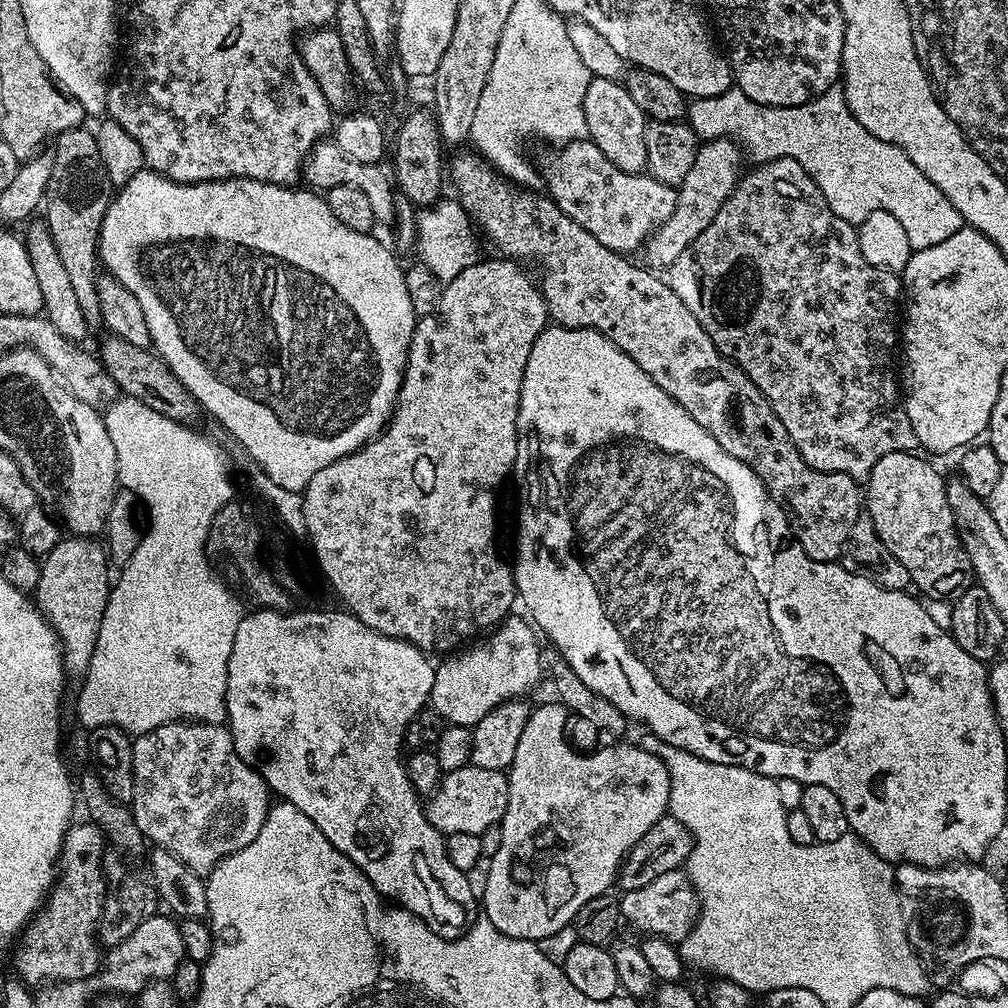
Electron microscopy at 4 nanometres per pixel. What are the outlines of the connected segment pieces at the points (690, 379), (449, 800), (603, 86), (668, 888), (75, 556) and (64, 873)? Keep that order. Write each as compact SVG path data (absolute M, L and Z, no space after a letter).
M467 151L454 157L452 162L450 160L450 184L456 187L455 195L471 219L477 225L480 223L481 230L504 251L501 253L505 257L517 262L533 260L540 267L544 277L539 277L538 283L549 317L562 328L592 328L607 336L659 388L666 390L666 394L670 394L670 398L674 398L674 402L678 402L682 410L686 410L686 414L702 426L702 430L711 434L726 454L734 454L738 462L746 462L746 466L758 474L772 500L778 502L788 515L792 534L810 559L839 561L850 530L854 530L854 522L862 514L862 488L857 480L837 472L819 472L804 461L790 434L786 434L786 426L778 422L778 414L774 414L762 390L758 390L743 370L734 361L726 359L718 346L710 342L710 334L702 330L702 322L690 314L690 309L682 303L678 294L674 294L667 279L660 277L659 280L655 271L639 263L631 264L627 255L602 246L590 230L582 230L574 218L562 214L551 196L539 196L539 191L513 184L504 179L483 156Z
M468 763L440 777L440 785L426 800L428 821L445 837L450 834L481 836L486 830L497 827L506 814L508 805L508 777L498 770L482 770L482 766Z
M593 76L590 86L586 86L586 98L582 102L582 110L586 114L587 139L592 140L594 146L598 146L598 150L602 150L602 154L606 154L606 158L610 158L614 166L618 166L618 170L643 173L647 169L648 159L644 138L646 117L642 110L638 110L634 98L630 98L627 87L621 81Z
M684 870L662 874L646 886L638 886L638 890L625 892L619 902L621 917L627 923L629 920L642 934L660 937L675 946L686 939L700 917L700 899Z
M73 535L60 539L58 546L54 546L54 550L50 550L50 554L43 557L40 564L34 600L60 639L64 666L71 675L73 672L74 675L83 677L87 673L94 646L98 642L98 630L106 614L110 591L107 566L106 548L99 539Z
M74 822L68 827L58 861L58 875L46 906L32 917L15 945L16 957L12 960L16 967L15 975L29 986L88 979L102 968L102 944L98 939L98 929L108 894L104 864L106 837L97 824L83 823Z

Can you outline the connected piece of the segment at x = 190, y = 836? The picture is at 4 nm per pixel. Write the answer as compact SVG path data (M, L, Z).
M203 722L163 724L149 732L139 733L133 739L132 753L134 754L134 794L130 801L130 807L134 814L134 822L140 824L142 834L155 847L164 848L170 854L174 854L174 858L186 862L186 866L190 866L190 870L207 874L211 872L212 867L219 860L226 858L230 854L234 854L238 850L242 850L242 846L250 846L250 842L254 842L254 838L258 838L258 830L262 830L262 826L268 817L268 809L270 807L268 796L270 797L270 789L266 781L249 764L242 762L242 758L238 758L238 754L234 750L232 733L228 731L224 724L205 724Z

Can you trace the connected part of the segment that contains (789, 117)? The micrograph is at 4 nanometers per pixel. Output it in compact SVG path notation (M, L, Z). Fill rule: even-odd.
M733 86L720 96L695 97L687 105L686 120L701 141L721 138L735 140L746 153L747 159L748 156L752 159L753 165L765 164L768 160L778 158L798 161L806 174L814 178L818 190L822 190L830 210L834 210L838 218L846 218L846 222L858 226L871 212L879 208L894 214L894 218L898 218L898 222L906 229L906 238L910 238L913 250L938 246L938 242L946 242L950 234L958 234L958 230L965 227L962 214L954 210L950 198L946 198L946 194L942 194L942 190L938 190L938 186L934 186L934 182L930 182L930 178L926 178L926 174L922 174L922 170L914 166L914 162L902 149L890 142L874 138L874 134L870 134L866 126L862 126L862 122L854 118L854 114L850 114L843 87L827 88L821 96L816 96L805 104L789 108L771 108L746 98L740 88Z

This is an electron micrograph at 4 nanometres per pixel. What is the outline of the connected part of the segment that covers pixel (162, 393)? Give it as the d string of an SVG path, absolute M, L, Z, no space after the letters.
M111 334L105 337L100 344L98 359L116 383L117 389L127 399L142 402L150 406L150 410L158 410L158 414L166 414L168 418L181 422L192 422L196 415L201 415L202 409L190 394L190 390L182 386L182 382L172 373L167 362L157 356L155 351L134 346Z

